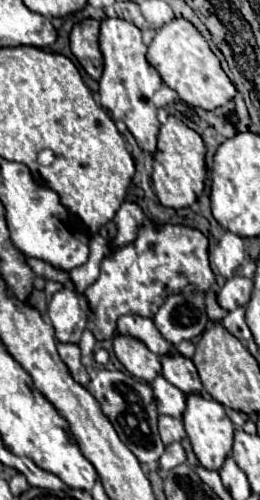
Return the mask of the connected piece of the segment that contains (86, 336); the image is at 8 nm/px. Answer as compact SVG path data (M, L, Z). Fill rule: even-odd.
M85 329L85 331L83 331L83 337L81 337L81 341L79 341L81 353L83 353L83 355L89 355L89 353L93 353L93 347L95 347L95 343L97 343L95 335L93 335L89 329Z

